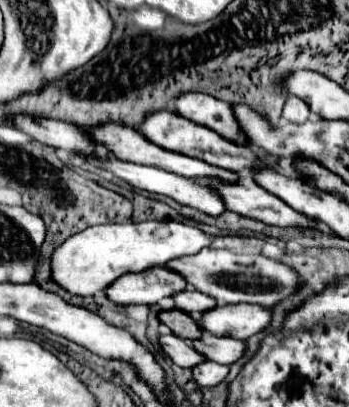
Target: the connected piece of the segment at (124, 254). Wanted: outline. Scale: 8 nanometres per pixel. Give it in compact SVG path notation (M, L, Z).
M126 222L90 226L70 236L52 256L52 280L78 296L92 296L106 290L122 274L142 272L152 266L164 266L174 258L192 256L210 246L210 238L196 226L182 222Z

